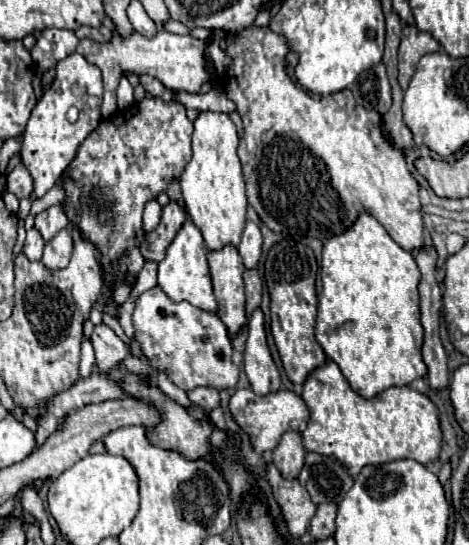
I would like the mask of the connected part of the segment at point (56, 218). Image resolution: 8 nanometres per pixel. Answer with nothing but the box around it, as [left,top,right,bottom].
[34,204,68,242]

